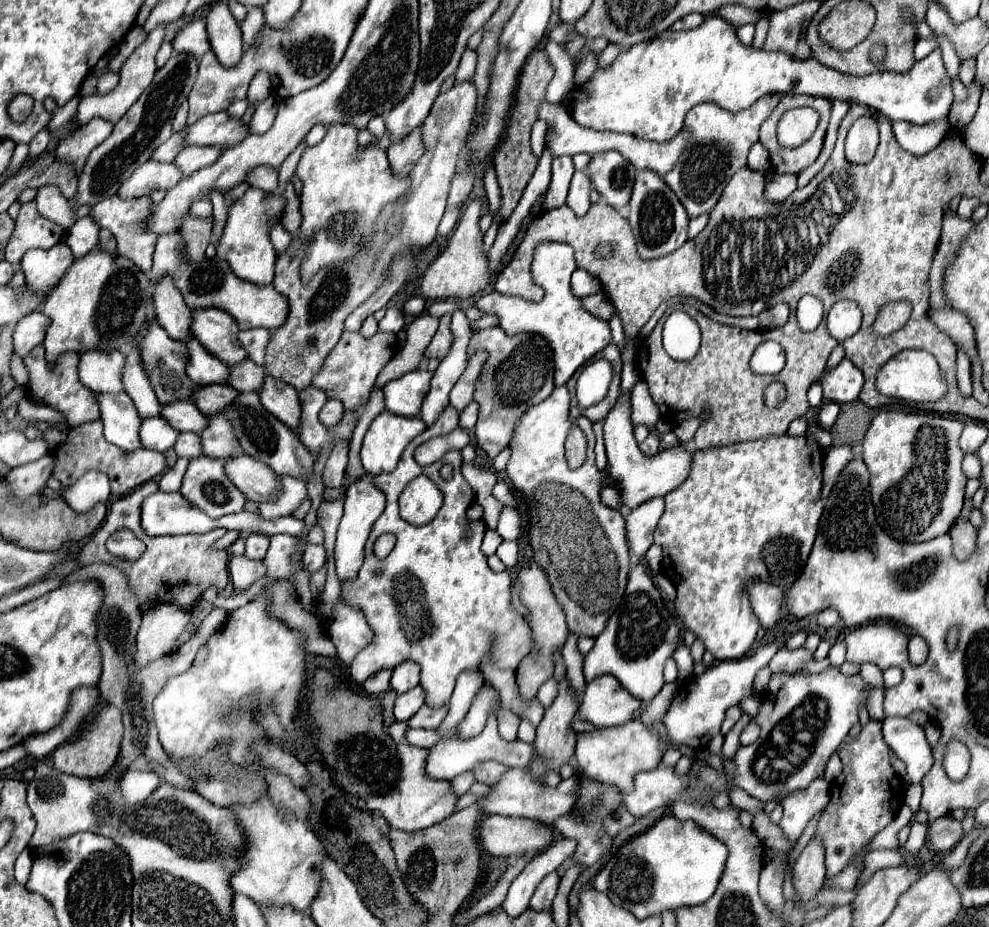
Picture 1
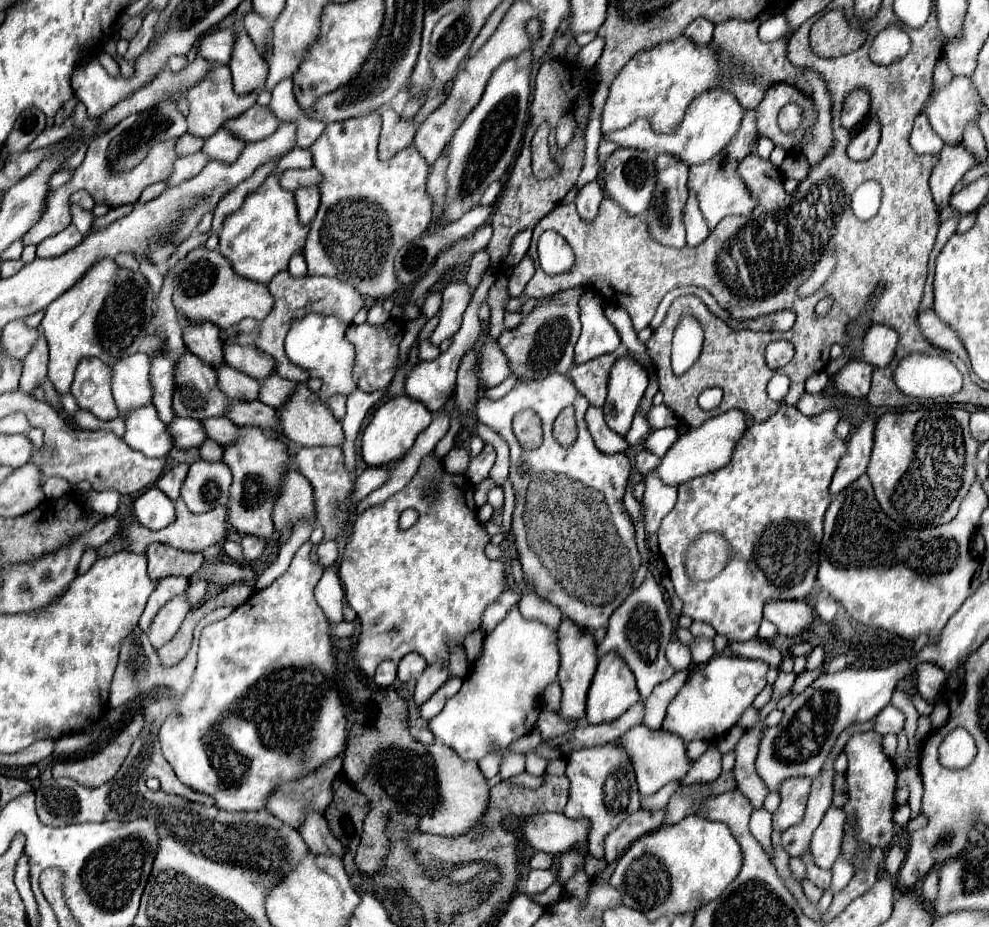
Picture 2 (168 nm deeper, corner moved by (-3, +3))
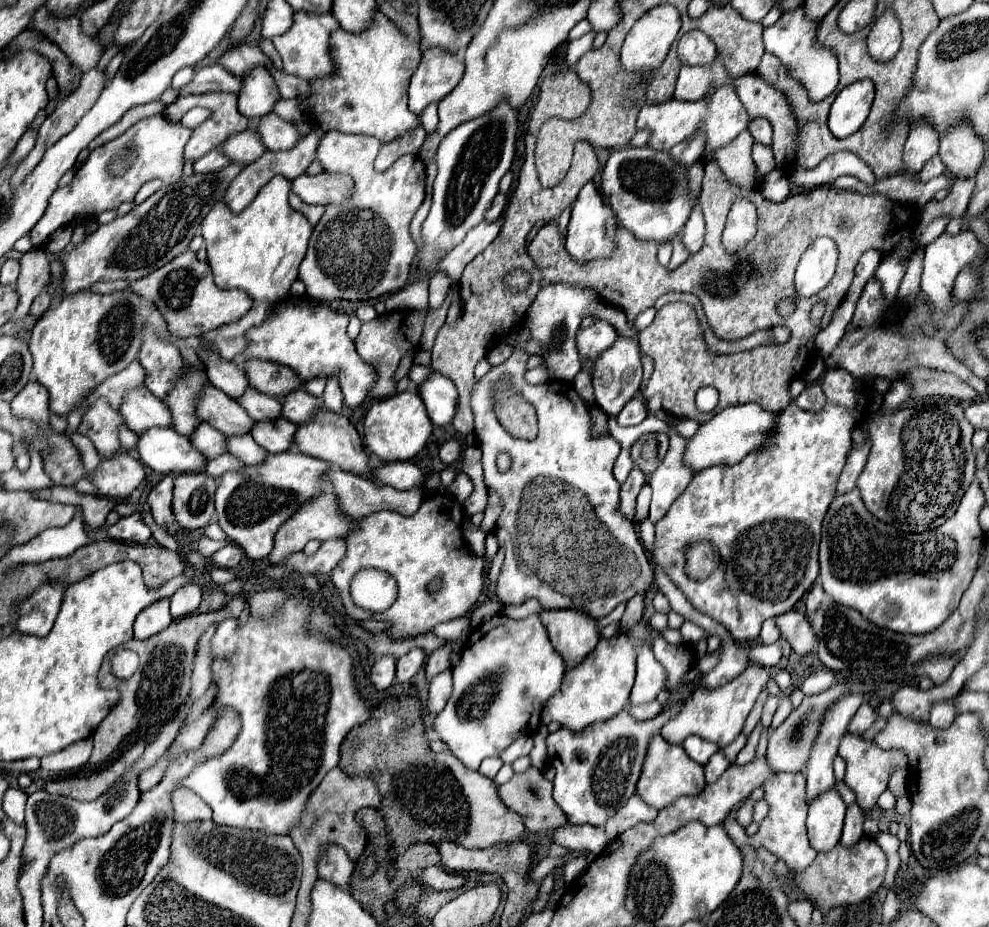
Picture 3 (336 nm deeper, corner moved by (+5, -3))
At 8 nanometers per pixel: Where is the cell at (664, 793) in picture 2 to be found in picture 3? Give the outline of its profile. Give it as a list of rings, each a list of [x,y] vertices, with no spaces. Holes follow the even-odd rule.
[[[631,796],[629,802],[605,824],[605,832],[609,842],[613,842],[619,834],[637,826],[639,822],[651,822],[657,816],[657,810],[647,806],[639,796]]]

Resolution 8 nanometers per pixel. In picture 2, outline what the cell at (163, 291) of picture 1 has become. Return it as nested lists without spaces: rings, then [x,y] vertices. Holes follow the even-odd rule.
[[[183,320],[183,338],[187,348],[199,356],[207,366],[225,364],[223,358],[223,340],[215,324],[187,324]]]

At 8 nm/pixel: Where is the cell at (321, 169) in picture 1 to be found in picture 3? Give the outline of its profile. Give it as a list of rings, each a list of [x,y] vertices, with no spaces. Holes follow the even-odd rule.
[[[329,130],[323,134],[317,146],[317,160],[325,172],[349,174],[355,182],[355,194],[339,204],[327,206],[323,218],[313,228],[309,238],[309,248],[305,260],[299,266],[299,280],[305,284],[307,294],[321,300],[375,300],[381,296],[389,296],[399,292],[407,284],[411,260],[417,252],[415,242],[409,236],[409,222],[423,204],[425,198],[425,164],[419,156],[401,156],[389,170],[375,172],[373,160],[377,156],[379,140],[365,134],[343,134],[337,130]],[[363,210],[371,212],[371,218],[363,218]]]

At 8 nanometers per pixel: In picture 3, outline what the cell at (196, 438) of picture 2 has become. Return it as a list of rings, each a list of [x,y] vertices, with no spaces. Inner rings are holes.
[[[207,422],[199,424],[189,436],[189,440],[191,440],[191,446],[195,446],[207,460],[219,454],[225,454],[225,436],[213,426],[209,426]]]

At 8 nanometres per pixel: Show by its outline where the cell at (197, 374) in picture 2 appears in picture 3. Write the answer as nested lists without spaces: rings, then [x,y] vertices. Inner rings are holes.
[[[205,384],[199,392],[199,408],[195,410],[195,416],[201,422],[207,422],[215,426],[223,434],[247,434],[253,420],[247,416],[247,412],[225,392],[217,390],[211,384]]]

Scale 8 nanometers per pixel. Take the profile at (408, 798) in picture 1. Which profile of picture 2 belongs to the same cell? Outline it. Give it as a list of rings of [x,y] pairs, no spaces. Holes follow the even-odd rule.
[[[435,742],[429,746],[429,752],[435,756],[435,770],[439,776],[439,796],[443,796],[443,804],[439,804],[439,812],[435,816],[423,816],[419,820],[419,830],[441,836],[463,836],[481,822],[489,806],[489,786],[483,778],[479,766],[475,762],[463,762],[459,754],[443,742]],[[465,764],[465,774],[463,774]]]

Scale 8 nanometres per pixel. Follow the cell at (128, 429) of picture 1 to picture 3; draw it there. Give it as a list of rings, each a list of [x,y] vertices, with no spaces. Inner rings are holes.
[[[151,428],[137,438],[135,446],[141,462],[157,472],[193,472],[205,464],[205,458],[195,450],[187,436],[171,428]]]

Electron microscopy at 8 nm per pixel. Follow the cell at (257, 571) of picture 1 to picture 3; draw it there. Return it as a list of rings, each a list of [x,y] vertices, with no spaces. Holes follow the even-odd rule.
[[[199,538],[197,540],[197,552],[203,554],[205,558],[211,558],[219,548],[223,548],[227,542],[215,542],[215,540],[209,540],[209,538]]]

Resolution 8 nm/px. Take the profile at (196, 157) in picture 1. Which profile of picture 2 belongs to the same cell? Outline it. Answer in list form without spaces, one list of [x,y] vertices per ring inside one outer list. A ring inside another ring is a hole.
[[[221,128],[215,136],[205,140],[203,152],[207,152],[213,160],[223,160],[223,162],[233,162],[235,158],[239,158],[241,150],[247,146],[245,140],[239,140],[237,136],[231,136],[229,130]]]

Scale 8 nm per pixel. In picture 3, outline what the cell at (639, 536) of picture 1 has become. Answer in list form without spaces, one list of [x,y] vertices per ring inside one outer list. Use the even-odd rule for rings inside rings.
[[[671,434],[667,456],[661,460],[657,470],[647,476],[647,484],[653,488],[651,510],[649,510],[649,520],[653,524],[667,514],[673,500],[685,490],[685,486],[693,478],[693,470],[685,468],[681,462],[685,444],[687,444],[685,438]]]

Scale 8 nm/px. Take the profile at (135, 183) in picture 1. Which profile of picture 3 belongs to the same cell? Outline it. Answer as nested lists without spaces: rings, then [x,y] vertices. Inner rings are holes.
[[[211,150],[203,158],[199,158],[199,160],[193,162],[193,172],[195,174],[215,172],[215,170],[221,170],[223,166],[227,166],[227,164],[229,164],[229,160],[219,150]]]

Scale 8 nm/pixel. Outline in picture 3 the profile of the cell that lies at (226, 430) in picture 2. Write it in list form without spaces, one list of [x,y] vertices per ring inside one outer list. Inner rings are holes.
[[[249,434],[227,436],[227,452],[245,464],[251,464],[251,466],[259,464],[267,454],[267,450],[263,450]]]

